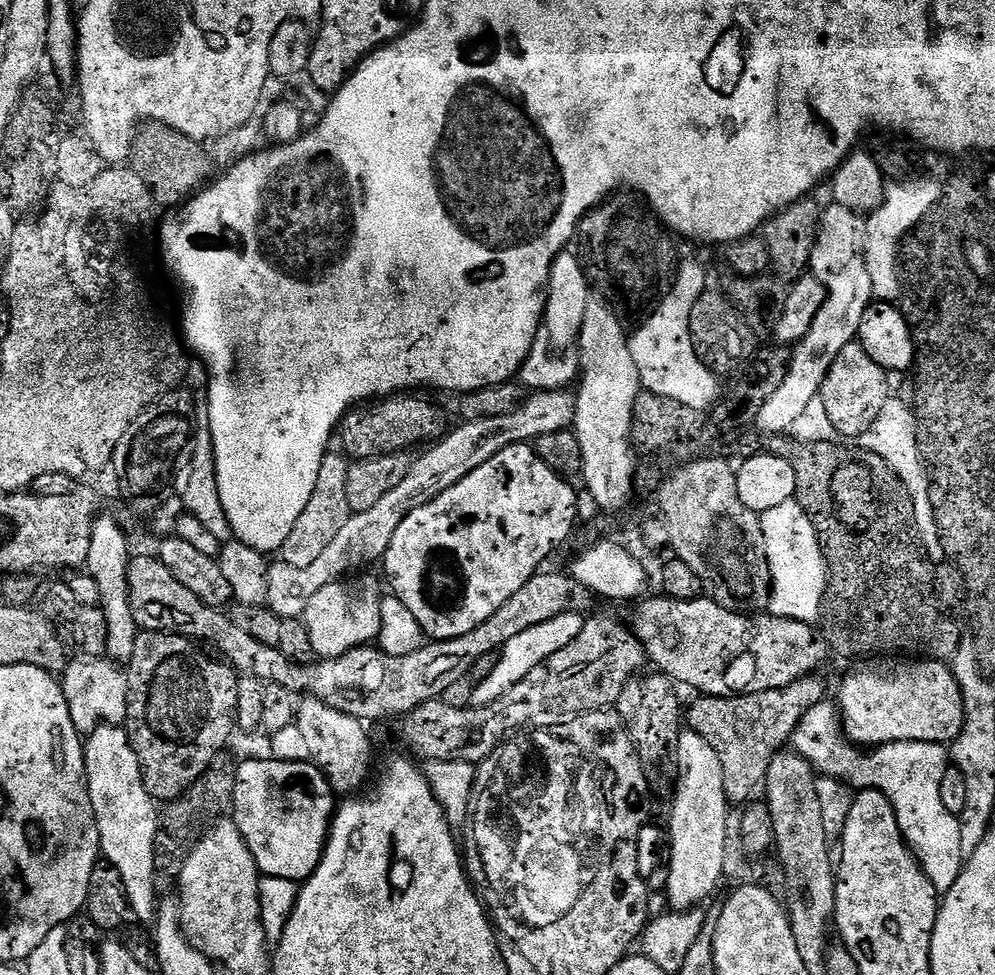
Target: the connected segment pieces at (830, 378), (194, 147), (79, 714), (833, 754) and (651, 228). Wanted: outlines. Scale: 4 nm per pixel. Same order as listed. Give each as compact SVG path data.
M858 342L850 343L840 351L838 358L834 358L834 366L830 366L826 374L818 397L819 407L837 437L871 433L883 406L890 399L888 380L889 373L878 366L878 362L874 362Z
M156 120L141 123L132 137L130 167L142 178L151 199L160 204L183 205L213 179L212 160L203 143Z
M72 658L62 674L64 697L70 706L70 718L81 734L90 734L101 724L123 725L128 719L128 677L108 658Z
M831 702L810 706L810 710L806 710L790 744L806 763L815 765L816 760L820 760L818 772L821 777L841 780L852 790L873 788L888 799L898 818L904 841L916 855L921 870L930 878L937 894L948 892L950 886L958 882L966 857L962 850L960 818L950 814L942 803L942 774L946 774L950 767L950 752L945 745L899 740L871 750L861 750L846 739L838 719L837 705Z
M613 195L599 208L587 212L580 219L578 244L579 240L578 256L591 287L595 291L597 288L596 292L622 321L647 320L666 294L672 292L678 271L677 241L661 224L656 213L645 207L635 195Z

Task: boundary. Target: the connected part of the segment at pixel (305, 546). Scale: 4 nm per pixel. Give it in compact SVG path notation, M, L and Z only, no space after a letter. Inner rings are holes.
M329 454L325 456L322 466L318 466L318 482L314 482L314 494L310 494L310 502L306 502L306 510L302 510L298 522L290 530L290 538L286 538L282 549L283 563L290 566L310 566L326 551L326 546L334 542L338 530L346 526L352 515L350 502L346 502L346 474L349 461L343 455Z

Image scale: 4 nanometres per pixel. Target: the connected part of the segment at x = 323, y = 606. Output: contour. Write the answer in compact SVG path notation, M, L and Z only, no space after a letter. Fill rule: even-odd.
M337 582L330 586L322 586L314 598L306 606L302 621L307 629L307 647L321 660L332 660L335 656L346 654L355 648L363 648L371 645L380 635L380 602L381 593L376 593L372 584L348 584L349 582Z

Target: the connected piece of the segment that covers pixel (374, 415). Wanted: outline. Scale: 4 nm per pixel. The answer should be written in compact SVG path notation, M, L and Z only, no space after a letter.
M397 394L387 398L381 398L375 402L365 403L363 406L353 407L346 415L340 419L338 429L338 444L342 449L345 457L353 461L373 460L383 456L393 456L395 452L408 452L416 444L419 446L435 442L445 435L450 428L450 416L441 408L440 404L431 400L419 400L416 394Z

